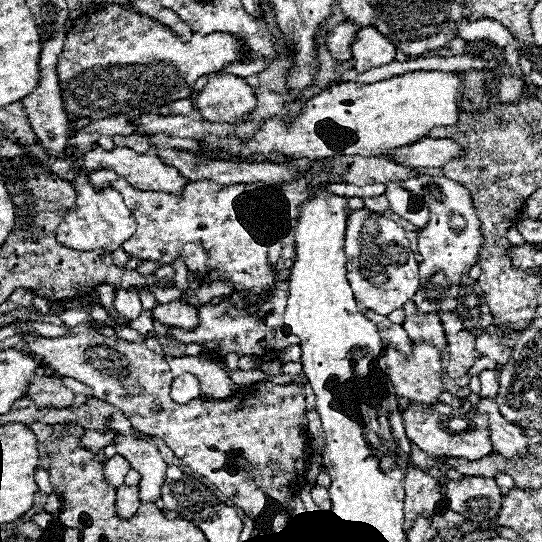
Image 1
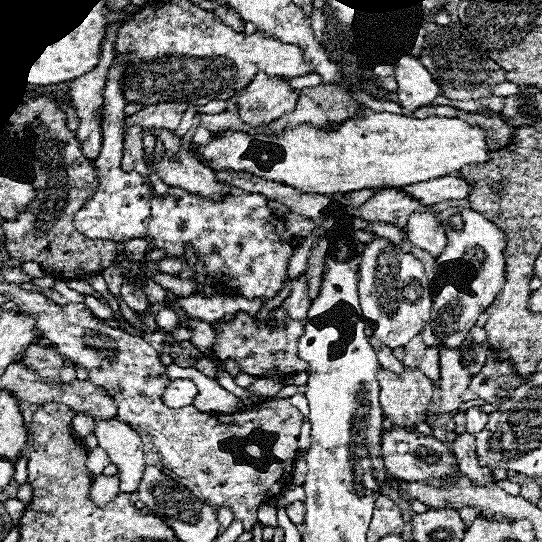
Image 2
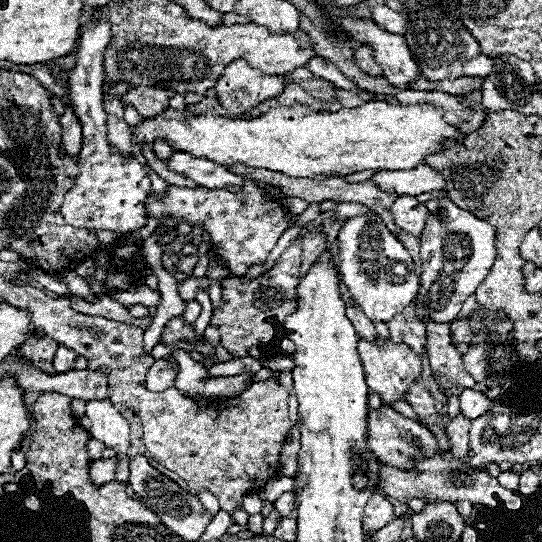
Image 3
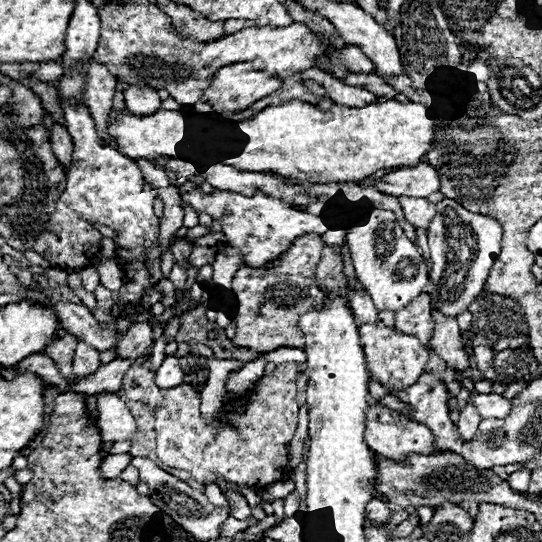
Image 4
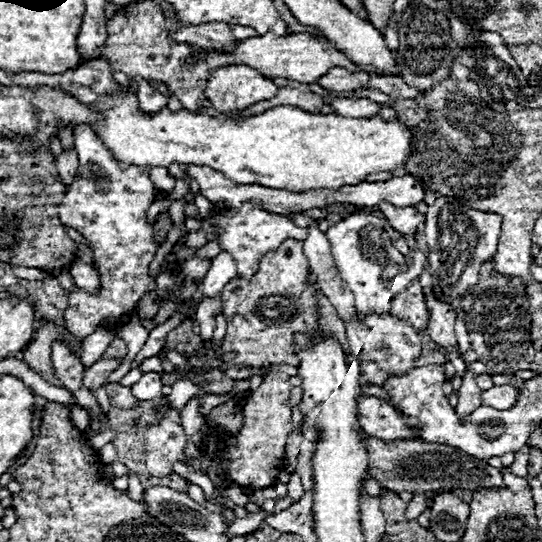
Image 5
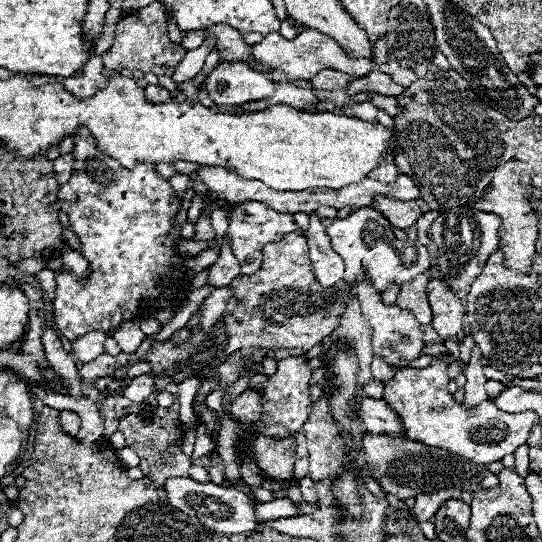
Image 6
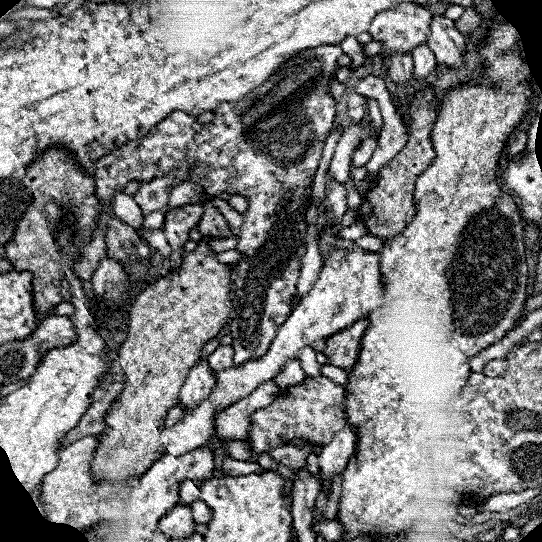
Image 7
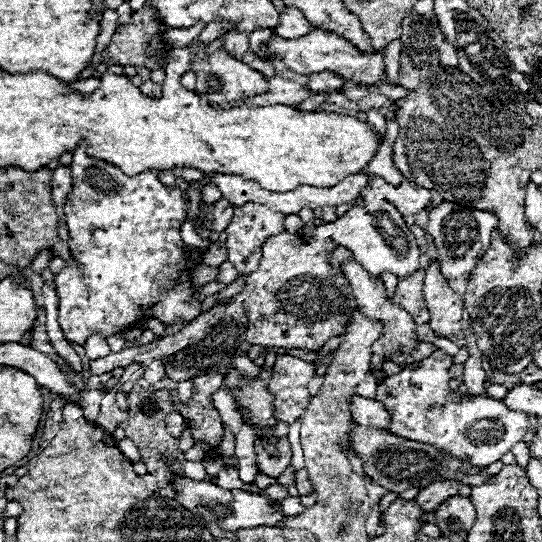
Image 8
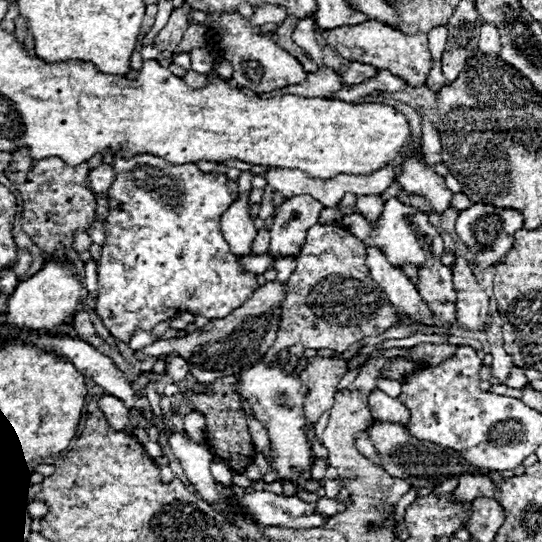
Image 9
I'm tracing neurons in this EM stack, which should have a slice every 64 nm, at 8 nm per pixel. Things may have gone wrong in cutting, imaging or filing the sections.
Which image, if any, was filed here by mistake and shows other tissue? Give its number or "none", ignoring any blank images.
7

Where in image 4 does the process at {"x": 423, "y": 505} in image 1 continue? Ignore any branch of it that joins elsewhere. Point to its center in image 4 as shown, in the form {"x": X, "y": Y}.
{"x": 378, "y": 512}

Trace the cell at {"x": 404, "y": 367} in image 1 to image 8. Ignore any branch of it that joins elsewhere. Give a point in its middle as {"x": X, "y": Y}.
{"x": 399, "y": 326}

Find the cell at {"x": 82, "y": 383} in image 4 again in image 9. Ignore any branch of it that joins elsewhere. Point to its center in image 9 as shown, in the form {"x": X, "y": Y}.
{"x": 227, "y": 345}

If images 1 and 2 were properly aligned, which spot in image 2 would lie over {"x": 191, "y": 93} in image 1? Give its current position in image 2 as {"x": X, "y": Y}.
{"x": 237, "y": 93}

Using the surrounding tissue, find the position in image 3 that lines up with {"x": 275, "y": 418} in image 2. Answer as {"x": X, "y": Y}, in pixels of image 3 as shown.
{"x": 259, "y": 402}

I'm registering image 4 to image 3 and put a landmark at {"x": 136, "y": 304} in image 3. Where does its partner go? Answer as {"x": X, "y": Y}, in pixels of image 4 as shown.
{"x": 150, "y": 300}

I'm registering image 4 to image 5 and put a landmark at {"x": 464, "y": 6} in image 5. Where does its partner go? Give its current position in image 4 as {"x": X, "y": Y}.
{"x": 458, "y": 8}

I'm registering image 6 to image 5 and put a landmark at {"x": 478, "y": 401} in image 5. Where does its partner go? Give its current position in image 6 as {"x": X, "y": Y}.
{"x": 481, "y": 404}

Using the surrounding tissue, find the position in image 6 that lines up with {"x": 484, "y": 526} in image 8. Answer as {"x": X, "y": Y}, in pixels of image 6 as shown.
{"x": 482, "y": 528}

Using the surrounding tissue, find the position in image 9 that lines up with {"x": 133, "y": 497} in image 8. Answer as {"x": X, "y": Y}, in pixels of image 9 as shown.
{"x": 159, "y": 498}

